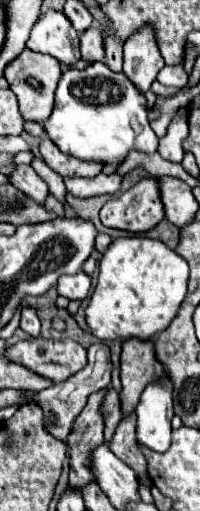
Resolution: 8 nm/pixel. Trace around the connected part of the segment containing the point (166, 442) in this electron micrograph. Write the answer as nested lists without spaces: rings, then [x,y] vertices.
[[[168,378],[158,386],[148,386],[142,392],[140,404],[136,408],[136,440],[138,444],[154,450],[166,452],[170,448],[170,420],[172,420],[172,386]]]

